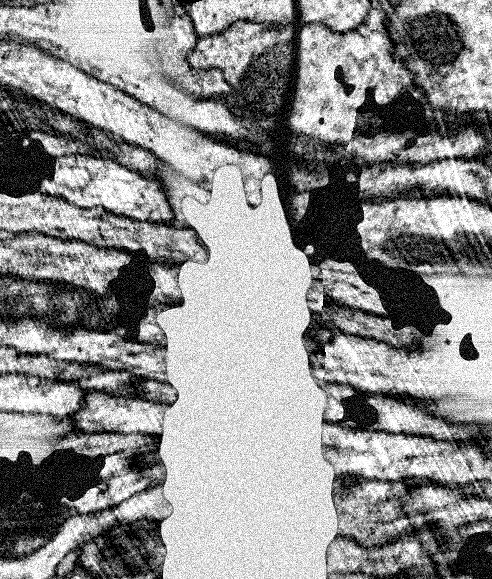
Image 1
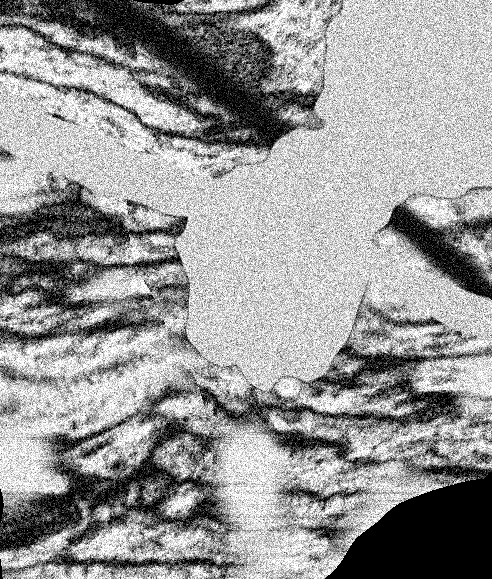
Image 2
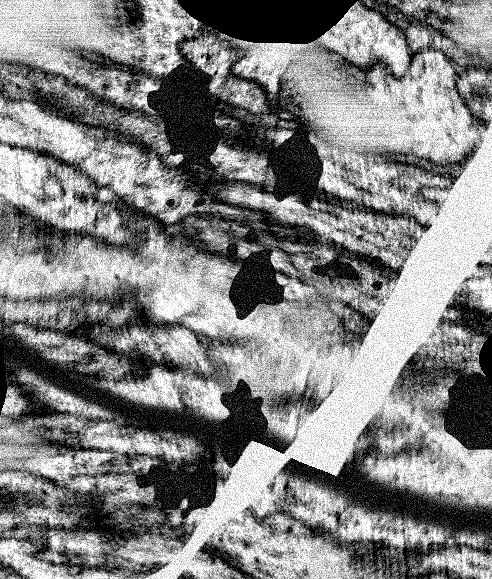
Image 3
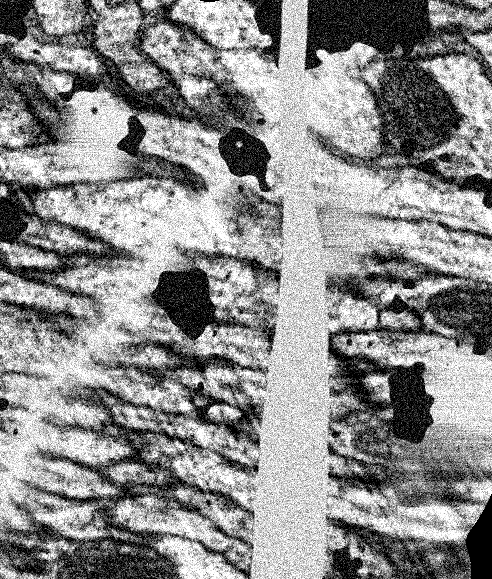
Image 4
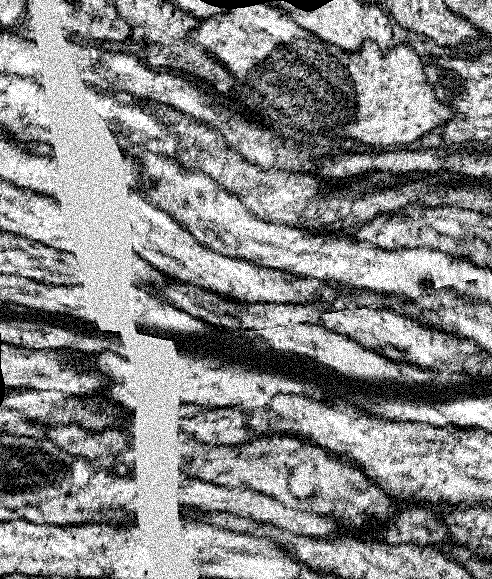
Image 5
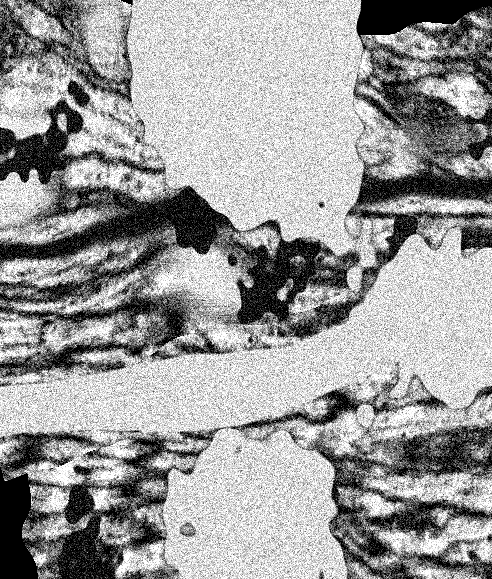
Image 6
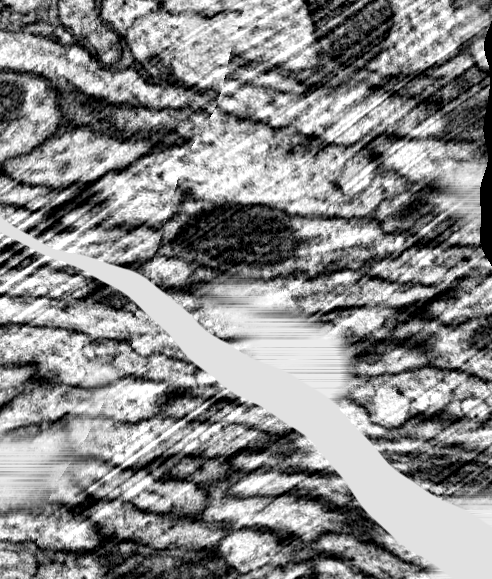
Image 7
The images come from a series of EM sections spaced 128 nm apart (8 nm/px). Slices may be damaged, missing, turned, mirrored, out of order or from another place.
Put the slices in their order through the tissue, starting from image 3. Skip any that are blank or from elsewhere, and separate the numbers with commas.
3, 5, 2, 1, 6, 4, 7

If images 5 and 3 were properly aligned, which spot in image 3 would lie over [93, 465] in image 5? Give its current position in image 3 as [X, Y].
[127, 498]

